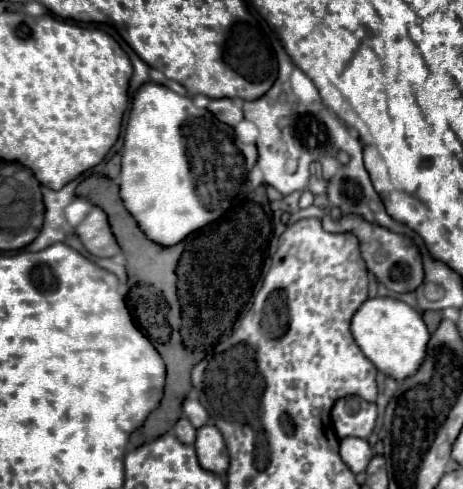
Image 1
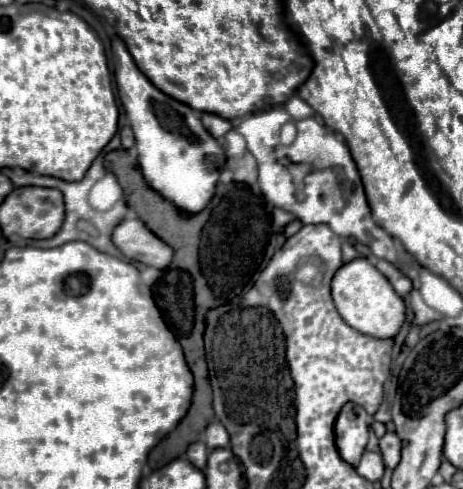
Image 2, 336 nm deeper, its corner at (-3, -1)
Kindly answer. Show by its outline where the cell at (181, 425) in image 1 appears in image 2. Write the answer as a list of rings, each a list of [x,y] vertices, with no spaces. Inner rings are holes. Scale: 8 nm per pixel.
[[[192,443],[186,451],[186,459],[200,471],[204,471],[206,467],[206,459],[208,459],[208,449],[204,443]]]

